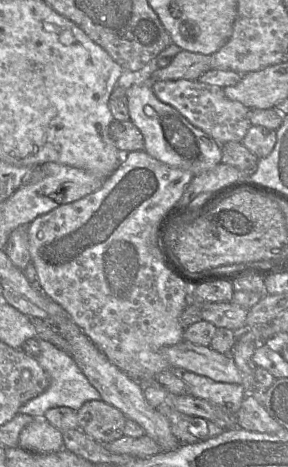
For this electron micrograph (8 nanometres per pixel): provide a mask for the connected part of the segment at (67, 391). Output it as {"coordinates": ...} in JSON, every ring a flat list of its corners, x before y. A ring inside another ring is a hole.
{"coordinates":[[39,340,39,345,40,351,36,358,43,369,49,374,50,385,44,392,22,405,19,409,20,413,33,417,42,417,50,408,63,406,78,410,88,401,101,400,97,389,89,383,86,376,68,352,58,349,52,343,45,340]]}

